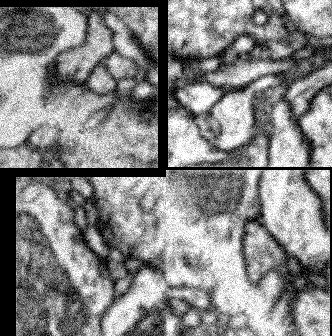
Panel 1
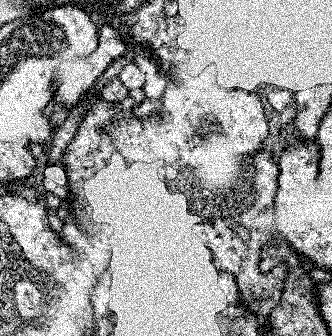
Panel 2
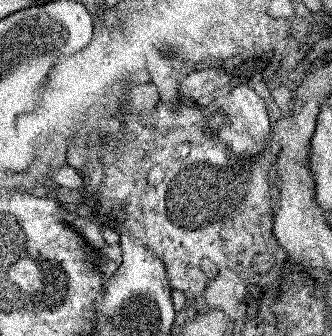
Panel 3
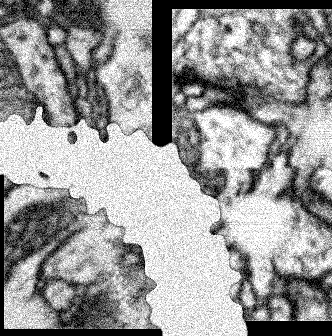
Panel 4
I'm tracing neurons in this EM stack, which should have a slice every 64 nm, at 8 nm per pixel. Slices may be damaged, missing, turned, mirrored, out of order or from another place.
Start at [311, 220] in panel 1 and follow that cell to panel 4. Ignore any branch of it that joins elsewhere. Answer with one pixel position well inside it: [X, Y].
[303, 247]

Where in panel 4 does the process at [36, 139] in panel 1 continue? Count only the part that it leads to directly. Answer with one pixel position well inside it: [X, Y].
[60, 294]

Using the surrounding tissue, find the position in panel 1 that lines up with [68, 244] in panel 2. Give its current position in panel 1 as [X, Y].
[92, 250]

